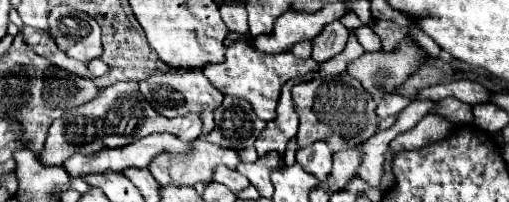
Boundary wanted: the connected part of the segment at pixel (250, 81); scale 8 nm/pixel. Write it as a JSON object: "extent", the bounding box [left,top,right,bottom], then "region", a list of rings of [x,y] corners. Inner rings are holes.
{"extent":[203,41,321,121],"region":[[[237,41],[225,51],[225,61],[217,63],[217,65],[207,65],[203,69],[203,75],[223,95],[231,95],[231,97],[249,101],[259,119],[271,121],[271,119],[275,119],[275,105],[279,99],[281,87],[295,77],[305,77],[309,73],[319,73],[319,71],[321,71],[321,63],[315,59],[297,59],[289,51],[269,55],[269,53],[261,53],[259,49],[255,49],[253,45],[249,45],[245,41]]]}

